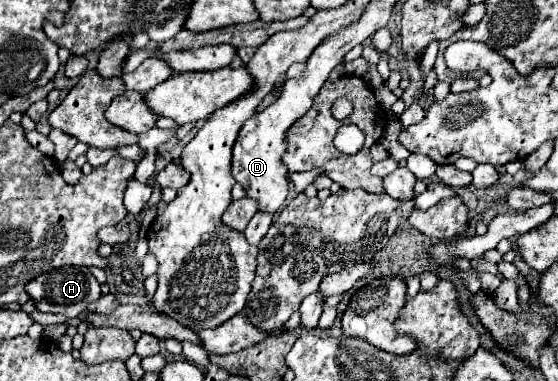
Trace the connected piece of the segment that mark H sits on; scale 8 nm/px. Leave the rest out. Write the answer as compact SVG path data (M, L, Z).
M62 266L52 272L46 272L38 276L36 280L26 284L26 292L30 300L34 300L34 306L38 312L54 312L54 314L66 314L66 316L78 316L86 310L86 306L92 300L100 298L100 284L92 276L92 272L84 266Z

